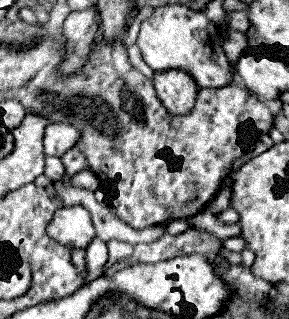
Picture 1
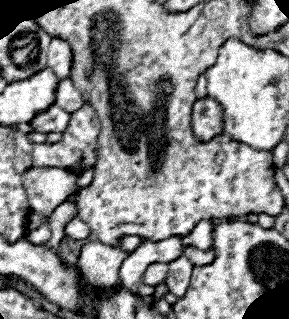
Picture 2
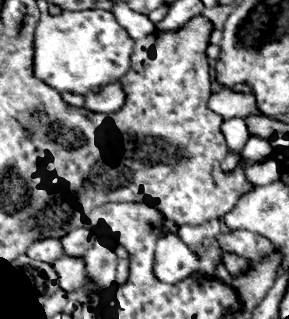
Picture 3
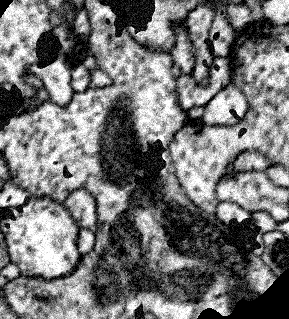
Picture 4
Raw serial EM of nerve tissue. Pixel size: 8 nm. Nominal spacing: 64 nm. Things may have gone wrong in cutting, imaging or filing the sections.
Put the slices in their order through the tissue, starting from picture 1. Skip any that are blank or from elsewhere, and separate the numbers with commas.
1, 2, 3, 4

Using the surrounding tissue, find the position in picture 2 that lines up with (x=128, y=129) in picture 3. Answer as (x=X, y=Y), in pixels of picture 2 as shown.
(x=175, y=143)

